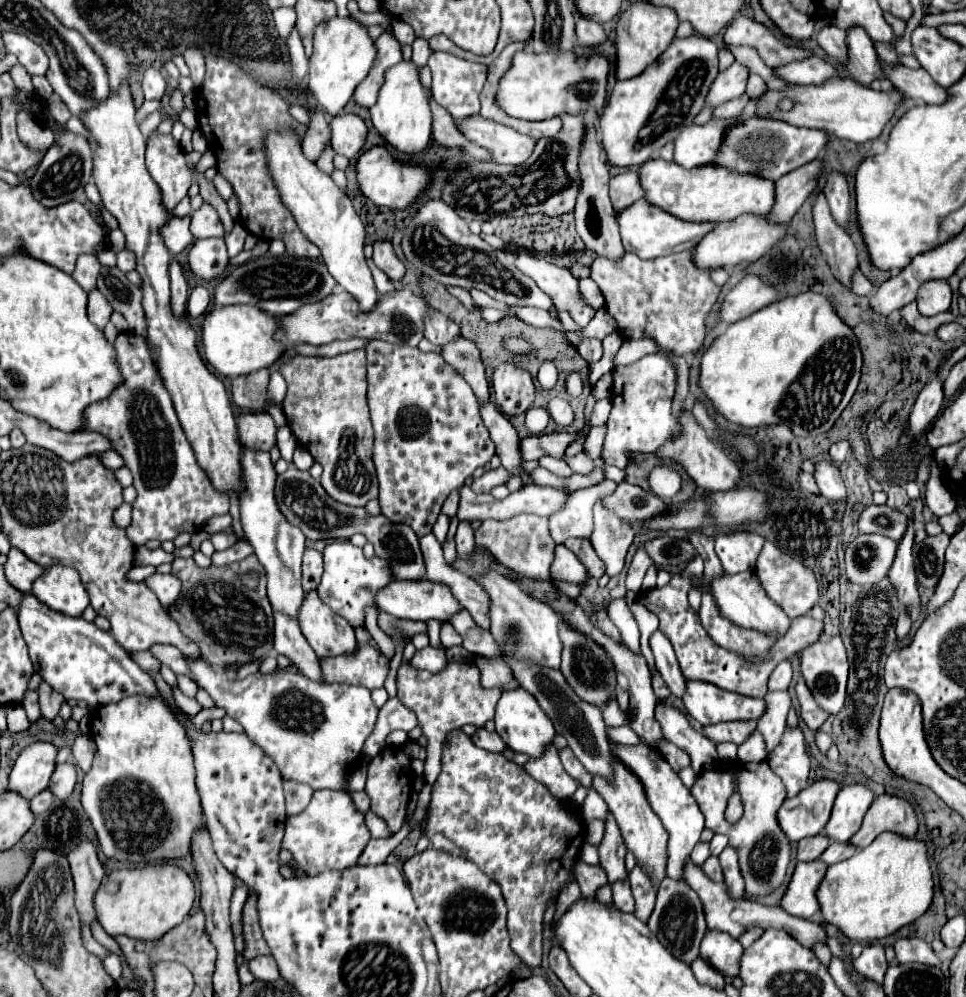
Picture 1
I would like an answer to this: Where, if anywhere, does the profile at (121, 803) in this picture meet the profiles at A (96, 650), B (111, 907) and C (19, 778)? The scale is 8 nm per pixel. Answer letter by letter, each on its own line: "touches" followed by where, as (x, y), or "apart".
A: touches (126, 697)
B: touches (148, 864)
C: apart

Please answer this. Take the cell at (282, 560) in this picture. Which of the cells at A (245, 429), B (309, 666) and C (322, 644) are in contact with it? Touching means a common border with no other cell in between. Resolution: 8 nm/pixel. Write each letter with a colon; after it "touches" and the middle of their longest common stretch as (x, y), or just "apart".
A: touches (255, 449)
B: touches (286, 616)
C: touches (300, 606)

